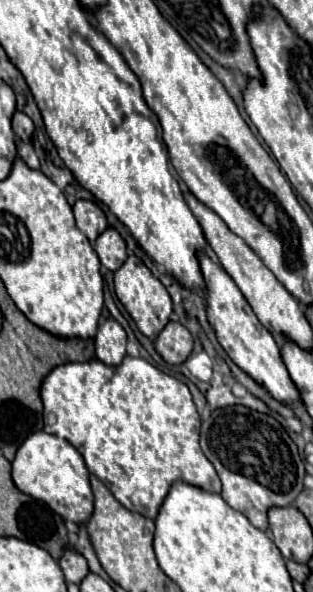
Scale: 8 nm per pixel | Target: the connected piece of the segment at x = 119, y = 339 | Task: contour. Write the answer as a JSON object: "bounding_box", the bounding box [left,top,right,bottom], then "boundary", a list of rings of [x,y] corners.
{"bounding_box":[94,318,126,366],"boundary":[[[108,318],[104,324],[98,326],[96,338],[94,338],[96,358],[108,366],[118,366],[122,358],[126,356],[126,332],[124,328],[114,320]]]}

